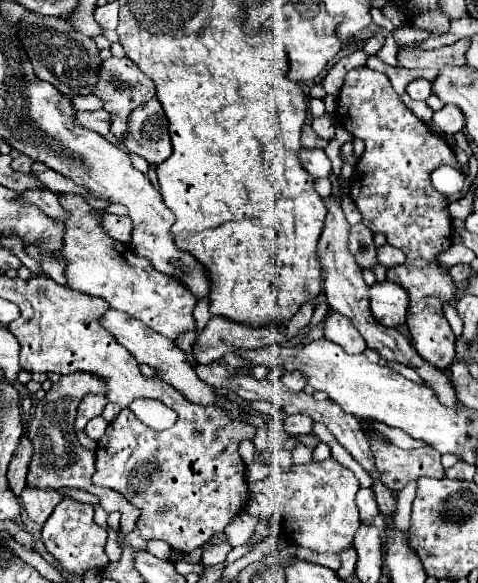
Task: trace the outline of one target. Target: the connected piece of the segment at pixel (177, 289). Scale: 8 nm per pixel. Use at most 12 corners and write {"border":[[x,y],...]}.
{"border":[[62,195],[70,289],[164,337],[196,331],[196,297]]}

